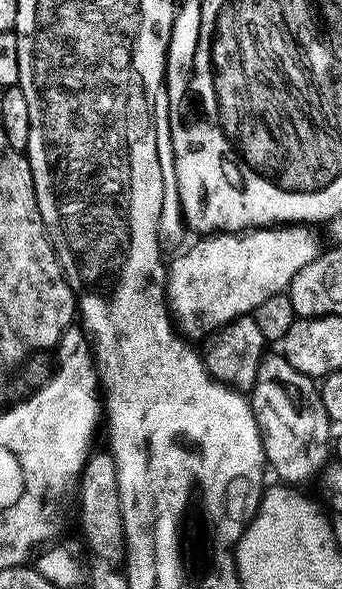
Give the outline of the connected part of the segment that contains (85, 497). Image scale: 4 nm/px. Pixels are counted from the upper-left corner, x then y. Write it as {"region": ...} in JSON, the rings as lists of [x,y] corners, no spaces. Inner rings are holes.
{"region":[[[108,451],[91,452],[82,468],[82,479],[78,482],[76,510],[82,520],[82,537],[94,557],[118,563],[126,556],[126,536],[120,511],[120,491],[116,483],[114,457]]]}

